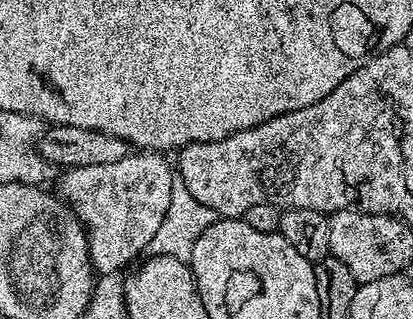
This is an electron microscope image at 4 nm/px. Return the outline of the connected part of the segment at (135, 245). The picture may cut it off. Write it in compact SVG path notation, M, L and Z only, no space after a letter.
M139 150L121 158L121 162L70 169L68 176L71 177L62 195L71 206L83 200L81 219L86 225L91 267L96 273L119 274L126 264L134 265L147 252L149 242L153 242L153 234L157 234L161 222L165 222L165 210L169 210L169 197L173 194L176 173L172 165L170 168L159 156L162 155L155 150Z

